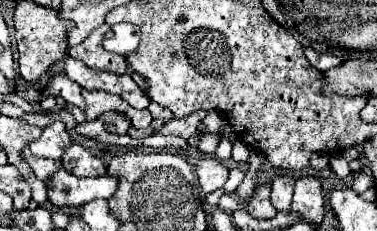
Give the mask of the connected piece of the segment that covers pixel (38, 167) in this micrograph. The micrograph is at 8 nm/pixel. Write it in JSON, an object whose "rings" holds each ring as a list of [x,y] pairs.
{"rings":[[[23,149],[23,157],[25,157],[27,163],[31,165],[33,173],[37,175],[37,179],[41,179],[41,181],[49,181],[51,175],[61,167],[61,159],[43,159],[43,157],[35,157],[29,149]]]}

